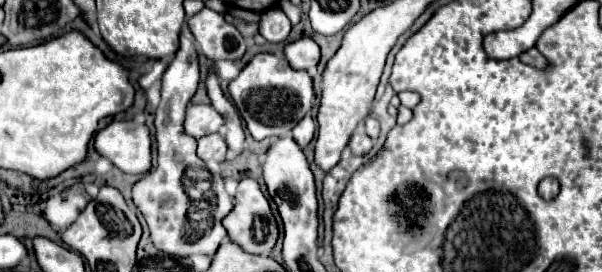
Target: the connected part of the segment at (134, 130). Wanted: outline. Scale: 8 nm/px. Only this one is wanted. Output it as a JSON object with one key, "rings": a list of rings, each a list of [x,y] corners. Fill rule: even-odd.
{"rings":[[[114,120],[94,136],[94,148],[126,174],[146,174],[152,162],[150,130],[134,120]]]}

